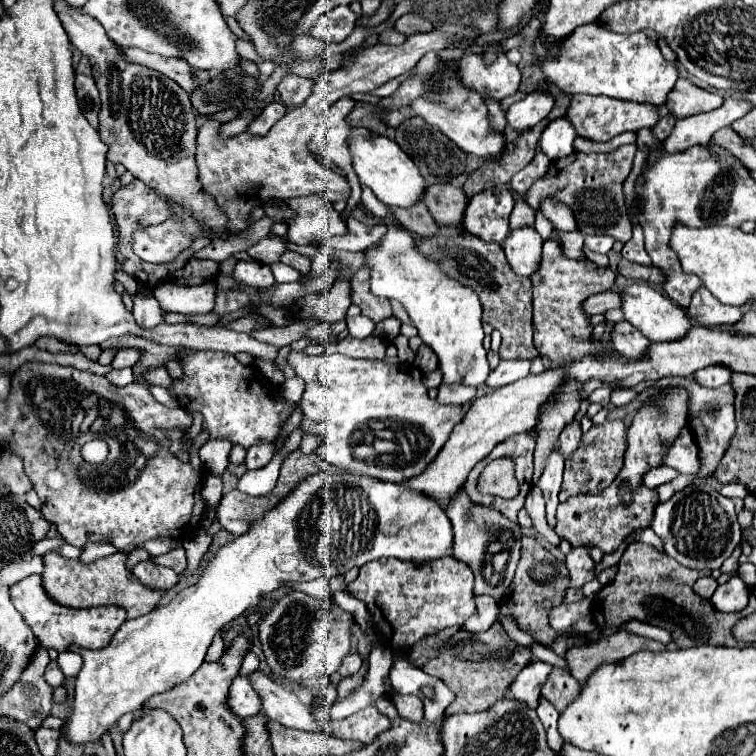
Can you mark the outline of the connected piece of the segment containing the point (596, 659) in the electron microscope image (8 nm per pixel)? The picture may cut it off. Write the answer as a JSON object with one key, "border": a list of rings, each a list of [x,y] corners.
{"border":[[[618,630],[616,634],[608,638],[600,638],[598,642],[592,642],[588,646],[574,646],[568,650],[568,664],[572,670],[572,676],[584,684],[594,670],[598,670],[602,664],[616,664],[624,660],[626,656],[640,652],[640,650],[650,650],[650,652],[662,652],[666,650],[664,644],[626,632]]]}

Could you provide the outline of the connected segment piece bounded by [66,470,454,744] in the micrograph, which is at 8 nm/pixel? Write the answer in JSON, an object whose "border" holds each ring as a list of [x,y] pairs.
{"border":[[[322,470],[314,476],[308,476],[286,500],[266,512],[262,518],[254,520],[246,534],[230,540],[212,556],[208,566],[196,584],[180,590],[170,604],[154,608],[150,614],[126,620],[112,644],[102,650],[82,650],[72,648],[84,658],[84,666],[76,676],[76,694],[70,710],[70,718],[66,720],[66,738],[72,744],[86,744],[98,740],[104,732],[116,724],[116,720],[130,712],[140,710],[144,702],[158,694],[174,688],[176,684],[190,678],[196,668],[204,662],[204,656],[216,634],[224,630],[234,618],[242,616],[248,610],[254,610],[262,596],[286,586],[288,582],[300,580],[316,580],[316,578],[332,578],[344,576],[350,568],[362,568],[366,562],[392,556],[400,560],[426,562],[436,560],[452,548],[454,532],[446,512],[440,508],[436,500],[430,496],[422,496],[418,490],[402,488],[394,482],[382,482],[370,476],[356,474],[334,474],[330,470]]]}

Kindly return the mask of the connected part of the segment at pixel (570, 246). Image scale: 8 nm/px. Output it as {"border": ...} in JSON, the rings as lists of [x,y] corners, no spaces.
{"border":[[[554,230],[554,232],[560,236],[560,246],[568,258],[584,260],[584,254],[582,254],[584,236],[580,232],[558,232],[558,230]]]}

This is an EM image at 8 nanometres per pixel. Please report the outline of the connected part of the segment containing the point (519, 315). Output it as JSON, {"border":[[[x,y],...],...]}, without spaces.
{"border":[[[452,232],[438,234],[434,238],[418,238],[418,248],[428,258],[436,260],[450,276],[460,280],[464,286],[474,288],[484,306],[482,320],[496,328],[502,334],[500,358],[538,358],[538,350],[532,342],[532,284],[528,278],[516,276],[506,262],[500,244],[484,242],[468,232]]]}

